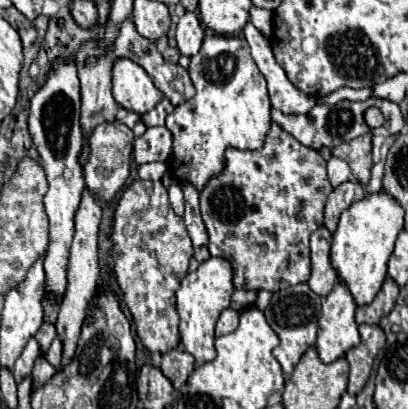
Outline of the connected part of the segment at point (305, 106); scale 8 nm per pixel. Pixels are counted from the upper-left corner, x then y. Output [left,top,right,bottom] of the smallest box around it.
[244,23,316,115]

